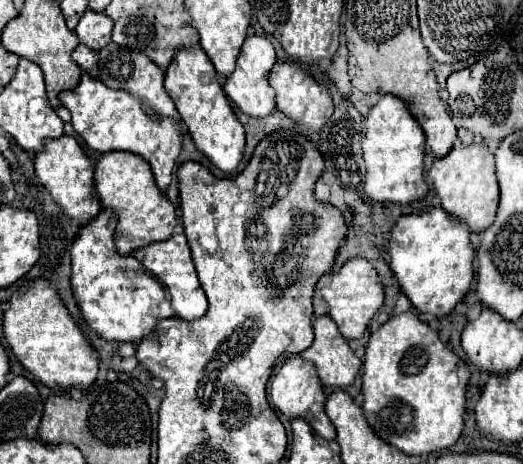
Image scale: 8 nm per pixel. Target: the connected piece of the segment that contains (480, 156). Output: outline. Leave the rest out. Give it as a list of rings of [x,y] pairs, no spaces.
[[[455,143],[447,157],[435,159],[427,177],[433,181],[433,187],[441,199],[441,207],[457,221],[467,223],[471,233],[481,233],[495,221],[499,187],[495,179],[495,159],[485,143]]]

